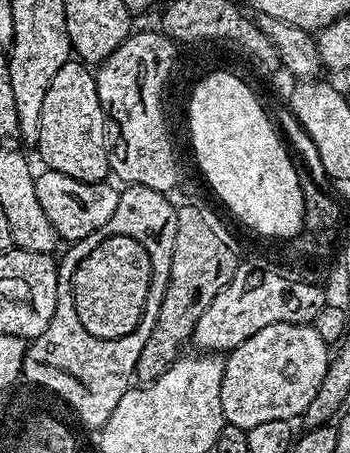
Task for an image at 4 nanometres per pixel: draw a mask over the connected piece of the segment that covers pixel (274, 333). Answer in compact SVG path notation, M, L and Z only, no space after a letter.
M272 324L264 330L259 330L259 334L251 334L247 342L228 353L225 361L221 387L225 422L248 430L261 425L262 422L293 422L296 421L296 416L297 419L304 417L307 406L311 406L311 398L315 398L315 390L319 390L327 374L330 359L330 345L319 336L313 324Z

